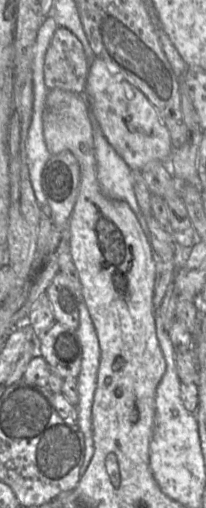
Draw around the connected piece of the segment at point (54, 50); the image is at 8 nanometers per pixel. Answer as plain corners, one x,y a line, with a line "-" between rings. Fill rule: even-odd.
58,27
45,58
47,88
82,94
88,73
89,63
82,43
72,31

